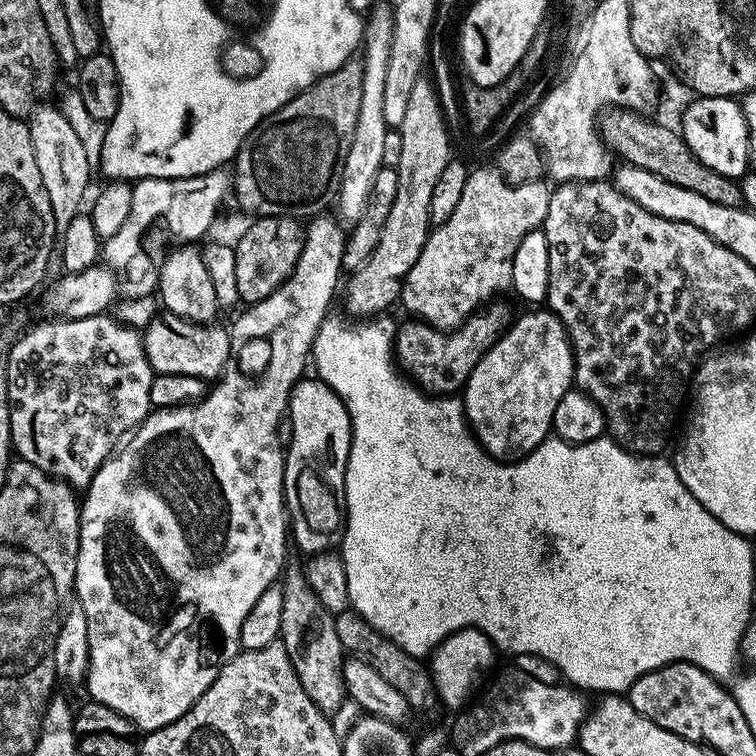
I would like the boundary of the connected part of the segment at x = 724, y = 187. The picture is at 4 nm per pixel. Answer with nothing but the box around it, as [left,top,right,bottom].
[598,107,744,208]

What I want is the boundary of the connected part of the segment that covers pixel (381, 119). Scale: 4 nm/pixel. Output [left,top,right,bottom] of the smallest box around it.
[334,3,394,226]

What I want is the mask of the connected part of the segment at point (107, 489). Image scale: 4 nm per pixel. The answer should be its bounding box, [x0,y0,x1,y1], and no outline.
[74,214,346,733]

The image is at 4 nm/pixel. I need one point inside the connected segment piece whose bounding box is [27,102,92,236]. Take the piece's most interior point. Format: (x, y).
(65, 171)

